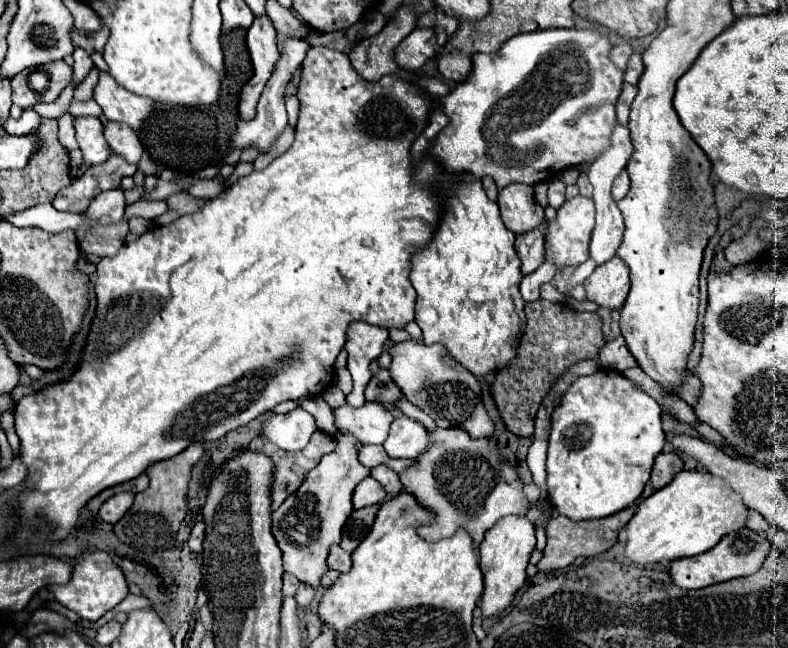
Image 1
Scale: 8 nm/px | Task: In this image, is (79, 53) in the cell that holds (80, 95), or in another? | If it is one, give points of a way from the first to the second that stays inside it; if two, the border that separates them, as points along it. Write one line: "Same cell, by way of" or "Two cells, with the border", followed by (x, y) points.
Two cells, with the border (75, 87), (78, 87), (80, 82), (88, 75), (88, 72), (95, 67)

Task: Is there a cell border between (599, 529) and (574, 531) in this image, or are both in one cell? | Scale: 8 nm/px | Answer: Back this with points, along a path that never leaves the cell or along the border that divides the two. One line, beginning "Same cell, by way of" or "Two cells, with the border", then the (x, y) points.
Same cell, by way of (587, 533)

